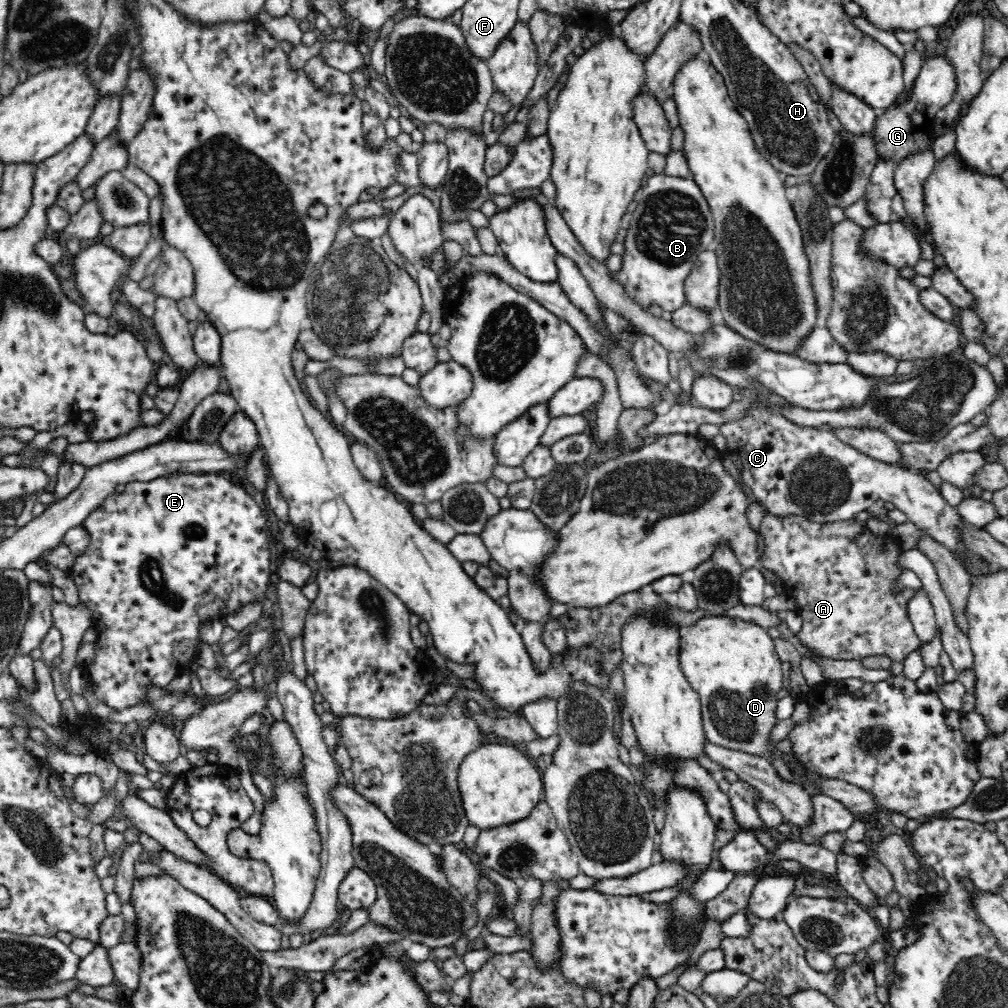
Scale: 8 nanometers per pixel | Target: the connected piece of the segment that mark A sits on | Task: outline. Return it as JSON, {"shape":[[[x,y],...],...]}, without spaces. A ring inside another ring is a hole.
{"shape":[[[767,514],[761,523],[761,531],[764,536],[764,557],[763,565],[769,568],[775,574],[779,574],[781,578],[782,589],[790,597],[794,598],[797,606],[796,610],[803,618],[802,630],[797,634],[802,644],[811,648],[818,656],[830,658],[832,660],[857,660],[866,658],[866,656],[888,656],[893,663],[904,662],[905,658],[912,652],[918,650],[921,646],[920,639],[913,629],[912,621],[909,619],[908,611],[906,610],[906,602],[914,596],[914,589],[904,587],[900,591],[894,590],[896,582],[899,580],[900,567],[896,565],[896,558],[902,551],[900,545],[895,542],[892,537],[877,537],[867,525],[861,526],[860,524],[852,521],[838,521],[831,523],[818,523],[810,522],[808,519],[790,515],[786,517],[776,517]]]}

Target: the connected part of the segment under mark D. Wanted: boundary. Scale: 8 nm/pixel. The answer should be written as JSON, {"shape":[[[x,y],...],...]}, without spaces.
{"shape":[[[706,616],[686,629],[679,641],[680,669],[692,689],[699,694],[708,743],[772,761],[778,744],[772,739],[772,729],[780,722],[779,710],[776,709],[780,698],[776,696],[784,686],[780,665],[782,661],[774,649],[774,641],[767,629],[738,618]]]}

